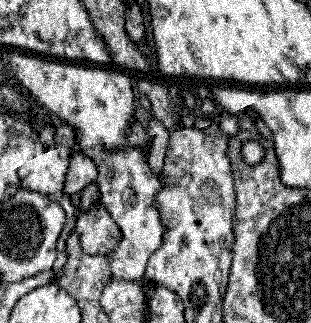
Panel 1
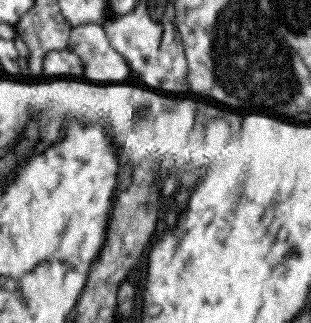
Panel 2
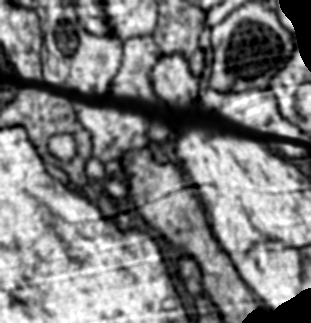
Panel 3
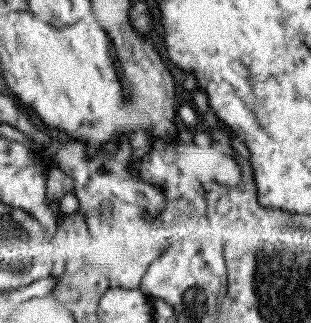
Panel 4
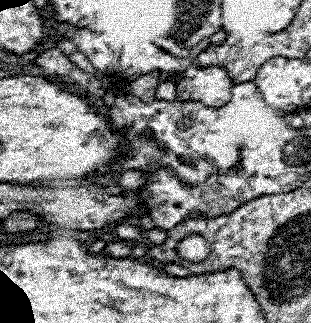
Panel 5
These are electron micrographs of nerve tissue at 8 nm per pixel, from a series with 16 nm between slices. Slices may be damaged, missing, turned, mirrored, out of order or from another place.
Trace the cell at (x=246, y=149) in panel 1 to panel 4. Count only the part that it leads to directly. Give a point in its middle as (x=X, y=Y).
(x=227, y=172)

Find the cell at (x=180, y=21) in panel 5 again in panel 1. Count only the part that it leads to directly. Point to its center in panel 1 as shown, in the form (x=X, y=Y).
(x=21, y=238)

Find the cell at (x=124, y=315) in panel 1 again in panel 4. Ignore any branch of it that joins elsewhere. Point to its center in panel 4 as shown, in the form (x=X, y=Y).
(x=126, y=316)

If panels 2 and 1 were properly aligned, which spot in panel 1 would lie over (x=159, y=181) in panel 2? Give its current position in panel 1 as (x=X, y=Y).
(x=179, y=103)

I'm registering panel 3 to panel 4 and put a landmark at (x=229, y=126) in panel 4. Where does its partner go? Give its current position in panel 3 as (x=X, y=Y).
(x=73, y=193)

